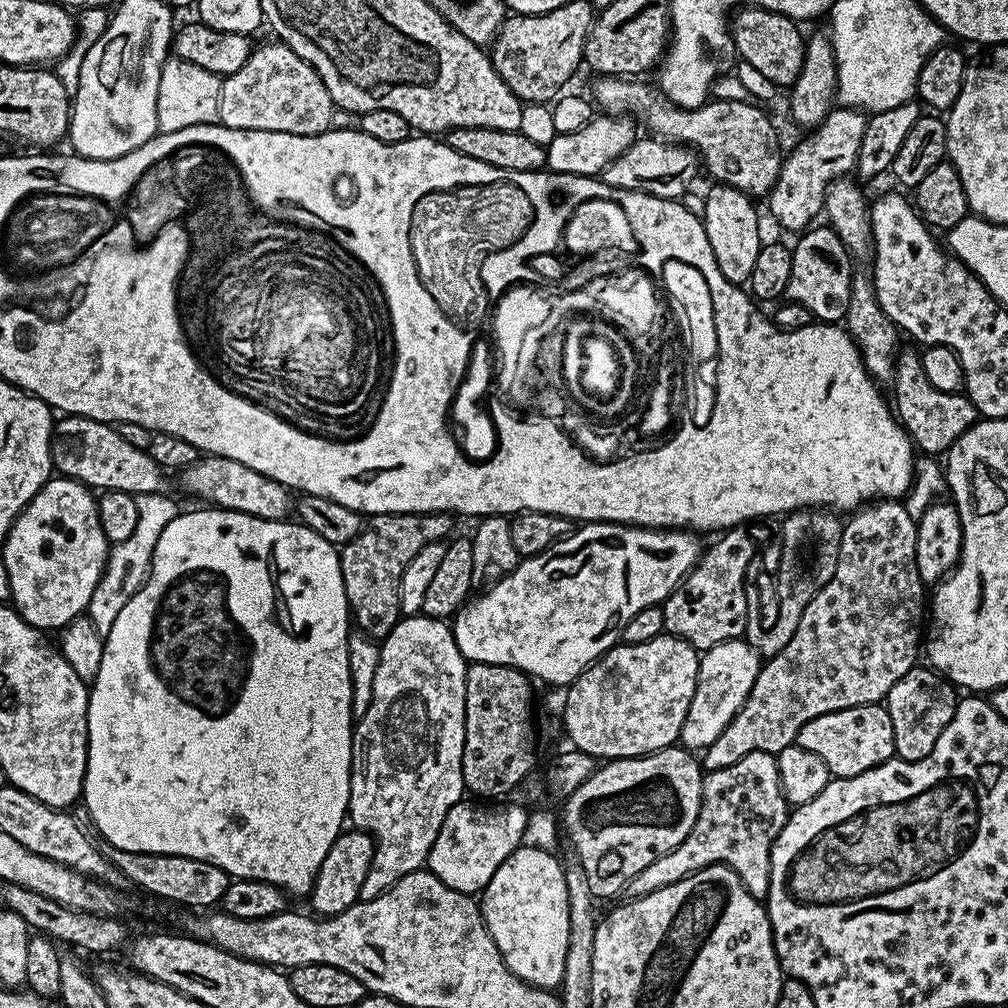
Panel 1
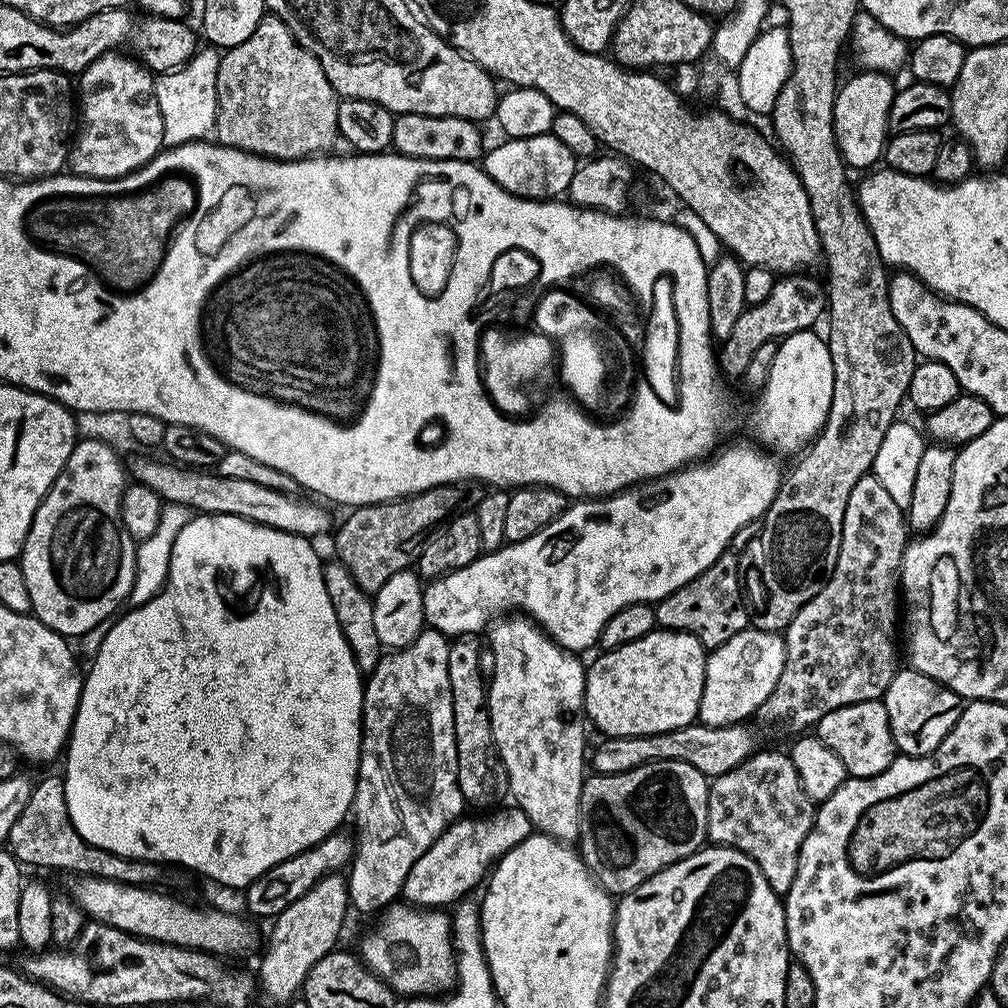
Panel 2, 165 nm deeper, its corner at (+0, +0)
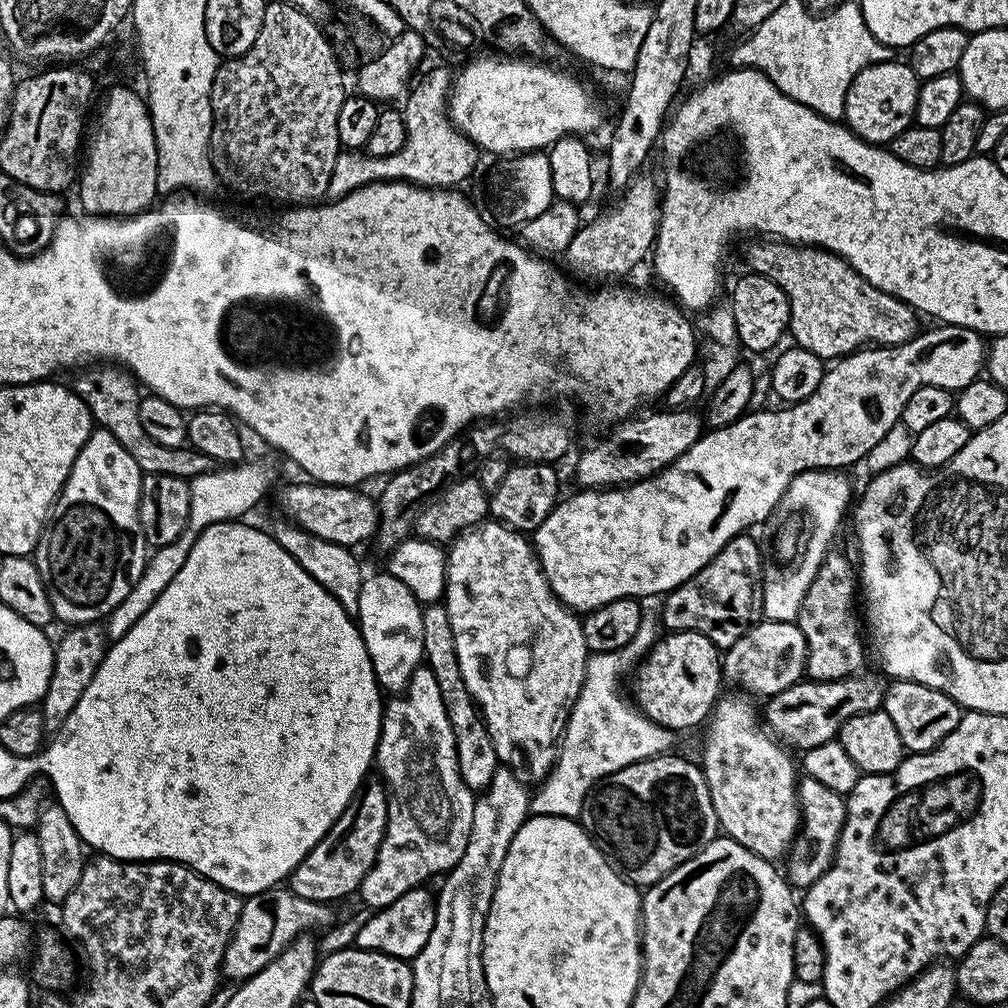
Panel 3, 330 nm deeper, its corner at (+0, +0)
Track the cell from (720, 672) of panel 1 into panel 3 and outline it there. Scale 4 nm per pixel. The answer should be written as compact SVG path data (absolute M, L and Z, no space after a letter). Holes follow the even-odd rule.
M761 618L723 653L722 676L727 683L729 680L732 684L741 684L745 693L767 698L797 683L805 675L807 658L806 638L799 624Z

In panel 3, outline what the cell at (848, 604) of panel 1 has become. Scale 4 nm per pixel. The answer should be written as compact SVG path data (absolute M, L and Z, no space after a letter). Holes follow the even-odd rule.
M829 551L824 557L814 582L810 582L810 590L806 590L806 598L802 598L800 613L795 619L808 647L806 672L814 680L841 680L856 675L865 667L866 644L862 639L862 620L857 612L858 572L853 561L851 564L836 551Z

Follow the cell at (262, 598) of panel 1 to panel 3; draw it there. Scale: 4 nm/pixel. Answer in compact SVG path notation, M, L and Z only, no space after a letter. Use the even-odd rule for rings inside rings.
M227 520L202 530L202 534L194 542L186 562L182 562L182 570L178 570L178 574L174 574L170 586L166 586L166 590L162 590L162 594L158 594L154 606L150 606L150 610L146 610L146 614L142 614L142 618L138 618L138 622L134 622L134 626L130 626L130 630L126 630L126 634L122 634L122 638L111 641L98 670L94 670L94 678L90 678L90 686L86 686L86 690L82 690L82 698L78 698L78 706L74 706L74 710L70 710L70 718L66 718L66 722L62 722L59 730L47 741L50 750L48 751L48 776L46 778L47 783L52 783L52 788L56 791L55 799L62 806L62 810L66 810L74 830L78 830L78 834L89 849L96 848L92 850L106 856L113 856L116 860L138 860L141 862L174 860L177 864L184 864L188 868L193 868L199 876L205 876L210 882L236 893L241 898L264 892L268 888L277 887L281 882L287 881L292 871L298 866L298 862L302 862L302 858L306 858L308 851L328 833L330 826L342 814L342 810L346 810L346 806L352 800L352 795L360 789L361 782L369 775L370 769L373 767L376 759L376 743L380 737L380 717L382 715L382 699L380 700L382 689L376 683L370 654L366 650L364 639L360 636L357 621L324 587L318 582L314 582L314 578L310 578L310 574L306 574L306 570L302 570L300 563L290 553L282 550L282 546L272 536L271 531L264 529L263 532L260 528L251 528L250 525L244 523L248 522Z

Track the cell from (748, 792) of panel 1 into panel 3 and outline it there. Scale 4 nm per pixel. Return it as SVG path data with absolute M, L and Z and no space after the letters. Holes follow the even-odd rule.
M801 775L796 785L796 796L800 799L800 830L788 849L786 879L793 889L807 890L811 884L822 878L824 871L832 864L836 843L844 825L845 797L830 790L823 782Z

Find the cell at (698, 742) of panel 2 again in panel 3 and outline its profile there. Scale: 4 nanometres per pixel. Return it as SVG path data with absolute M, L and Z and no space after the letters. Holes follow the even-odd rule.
M861 670L841 680L804 678L778 695L767 697L765 704L768 705L762 708L767 727L792 750L822 746L822 742L837 739L840 727L854 718L854 714L874 712L883 705L885 677L879 671L868 671Z

